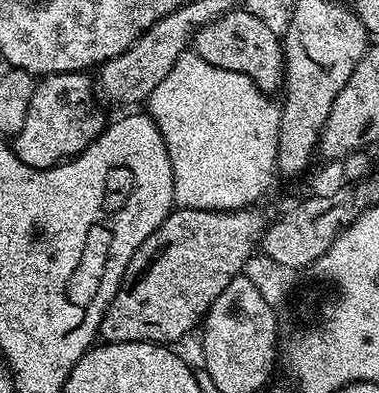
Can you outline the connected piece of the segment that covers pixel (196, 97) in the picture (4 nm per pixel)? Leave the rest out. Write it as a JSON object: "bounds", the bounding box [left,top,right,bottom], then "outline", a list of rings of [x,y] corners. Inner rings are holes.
{"bounds":[145,51,280,209],"outline":[[[188,51],[177,59],[173,71],[153,87],[150,97],[145,102],[146,112],[157,123],[161,135],[167,144],[169,159],[173,167],[173,195],[175,203],[181,209],[245,209],[256,204],[255,200],[271,185],[271,176],[276,176],[275,152],[277,151],[277,135],[279,134],[279,110],[280,106],[271,102],[268,94],[262,93],[249,75],[237,71],[225,71],[221,67],[213,67],[213,63],[205,63],[194,51]]]}

